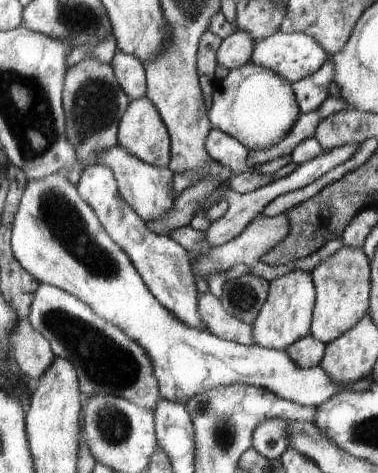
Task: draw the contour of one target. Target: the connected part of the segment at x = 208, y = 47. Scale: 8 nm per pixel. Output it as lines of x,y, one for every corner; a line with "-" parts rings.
206,30
198,42
197,53
197,73
200,88
204,98
204,104
207,110
212,106
212,94
216,85
215,70
218,68
216,54
219,46
222,44
222,38
216,36
209,30

